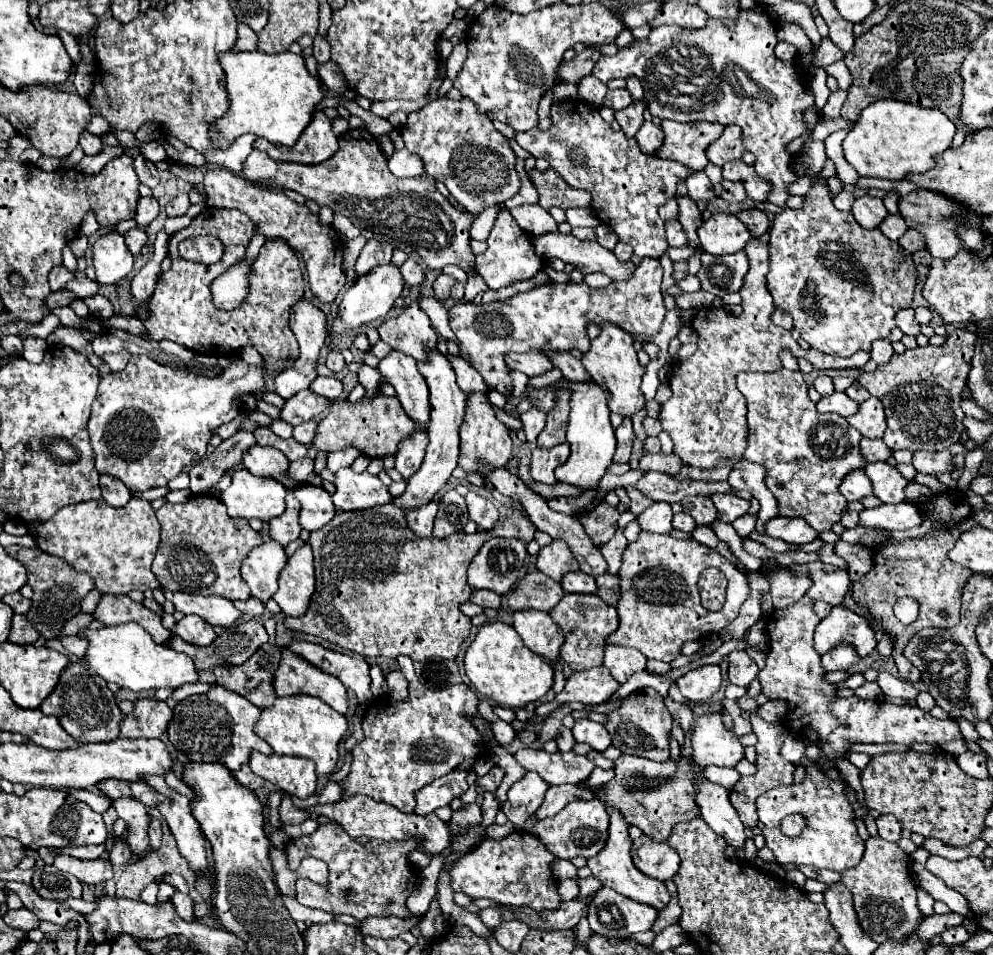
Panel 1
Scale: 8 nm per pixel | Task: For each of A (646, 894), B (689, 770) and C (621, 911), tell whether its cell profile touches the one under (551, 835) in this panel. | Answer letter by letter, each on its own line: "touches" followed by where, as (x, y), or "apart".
A: touches (607, 831)
B: touches (600, 800)
C: apart

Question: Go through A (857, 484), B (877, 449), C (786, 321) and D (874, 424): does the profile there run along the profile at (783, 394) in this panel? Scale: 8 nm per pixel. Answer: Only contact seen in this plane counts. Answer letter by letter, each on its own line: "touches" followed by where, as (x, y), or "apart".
A: touches (843, 480)
B: touches (860, 452)
C: apart
D: touches (853, 428)

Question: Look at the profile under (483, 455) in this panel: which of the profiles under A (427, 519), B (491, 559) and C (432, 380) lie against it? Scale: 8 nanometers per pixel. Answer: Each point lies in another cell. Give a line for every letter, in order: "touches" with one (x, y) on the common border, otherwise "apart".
A: apart
B: apart
C: touches (459, 428)

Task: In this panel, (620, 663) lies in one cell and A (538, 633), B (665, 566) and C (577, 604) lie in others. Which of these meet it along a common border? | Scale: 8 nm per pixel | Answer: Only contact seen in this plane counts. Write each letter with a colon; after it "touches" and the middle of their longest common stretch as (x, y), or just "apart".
A: apart
B: touches (631, 647)
C: touches (603, 653)

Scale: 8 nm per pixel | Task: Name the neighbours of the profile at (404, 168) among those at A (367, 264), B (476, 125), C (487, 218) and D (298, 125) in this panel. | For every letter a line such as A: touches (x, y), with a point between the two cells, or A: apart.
A: apart
B: touches (418, 156)
C: apart
D: apart

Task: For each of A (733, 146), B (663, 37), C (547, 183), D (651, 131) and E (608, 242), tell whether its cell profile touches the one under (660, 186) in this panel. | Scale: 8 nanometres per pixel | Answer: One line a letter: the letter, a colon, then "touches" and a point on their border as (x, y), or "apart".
A: apart
B: apart
C: touches (573, 186)
D: touches (642, 150)
E: touches (611, 230)

